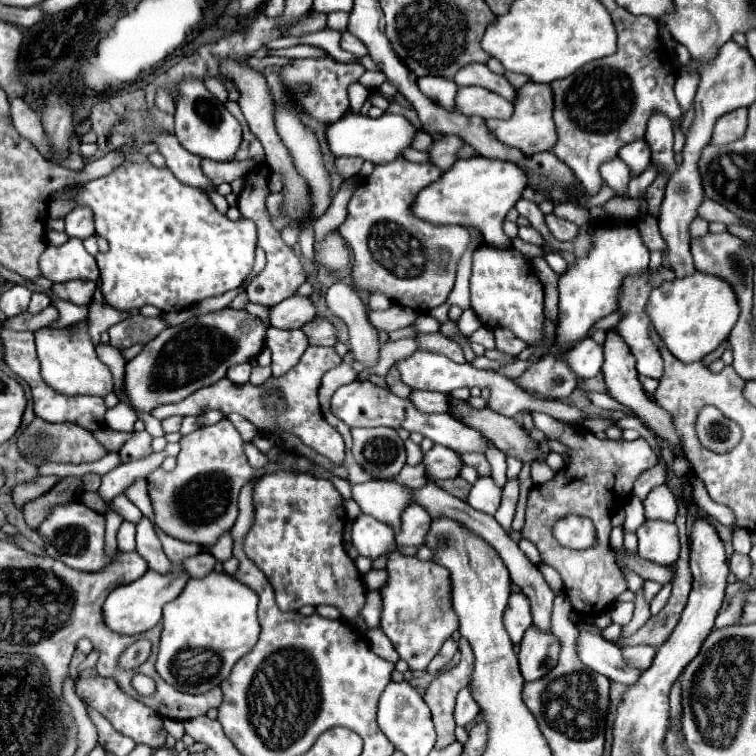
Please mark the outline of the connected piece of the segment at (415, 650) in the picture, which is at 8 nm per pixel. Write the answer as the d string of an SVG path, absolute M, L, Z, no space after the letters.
M398 550L388 556L386 572L388 580L380 588L384 606L380 628L400 658L410 664L410 670L426 670L444 640L458 630L458 616L450 602L450 572L432 560L424 562L416 556L404 556Z

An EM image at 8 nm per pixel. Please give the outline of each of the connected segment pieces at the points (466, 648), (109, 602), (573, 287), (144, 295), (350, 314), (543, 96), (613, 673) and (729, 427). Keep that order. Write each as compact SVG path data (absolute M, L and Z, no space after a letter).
M460 638L460 662L452 670L444 670L436 676L436 680L428 686L424 692L424 700L432 710L434 726L436 726L436 748L444 748L452 744L454 738L454 700L456 694L468 686L470 674L472 674L472 664L474 664L474 654L470 644Z
M176 564L176 566L172 566L172 572L168 572L168 574L158 574L158 572L148 570L138 580L118 586L116 590L110 592L110 596L104 602L104 620L106 620L108 628L118 634L128 634L128 636L142 634L142 632L154 628L162 618L164 604L172 602L182 592L188 578L190 576L184 572L184 568L180 568L180 564Z
M592 224L592 248L584 258L576 258L572 266L560 276L560 322L556 330L556 344L570 346L586 336L592 324L608 314L612 314L618 306L620 284L626 276L636 274L648 268L650 252L640 238L638 226L606 226Z
M150 162L124 164L104 178L88 182L82 192L78 192L76 202L72 202L74 192L76 188L50 202L50 218L64 218L76 204L92 208L96 232L100 236L104 234L110 244L108 252L99 252L96 256L100 270L100 290L106 304L118 312L140 310L146 304L152 304L162 312L180 312L190 308L194 302L200 302L202 298L220 296L238 288L252 272L256 226L246 218L242 222L232 222L224 214L218 214L204 192L196 192L196 188L180 184L180 180L168 172L168 168L160 170Z
M338 280L328 288L326 302L328 308L346 322L350 330L350 350L356 360L372 368L378 362L380 342L376 328L368 320L368 308L362 304L358 290L352 284Z
M526 82L522 88L518 88L516 100L514 100L514 114L508 120L488 120L488 128L492 128L494 136L500 142L514 146L514 148L518 148L530 156L536 152L546 152L556 144L558 136L556 136L552 112L554 112L552 88L548 84Z
M584 628L578 630L576 652L584 666L592 668L594 672L610 680L616 680L622 684L634 684L638 680L636 676L640 676L640 670L636 672L636 668L630 668L624 664L622 652L614 642L608 642Z
M704 406L696 418L696 434L704 448L724 454L730 452L740 440L740 426L726 416L716 406Z

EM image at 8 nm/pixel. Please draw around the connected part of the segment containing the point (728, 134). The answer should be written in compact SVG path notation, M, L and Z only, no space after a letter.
M738 108L734 112L724 114L714 126L712 144L720 146L720 144L730 144L740 140L740 136L744 136L746 132L746 116L748 116L746 108Z

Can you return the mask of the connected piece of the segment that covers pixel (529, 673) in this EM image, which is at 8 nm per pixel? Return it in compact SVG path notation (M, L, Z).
M532 626L519 646L519 668L526 682L546 676L558 664L560 642L554 634L544 634Z

